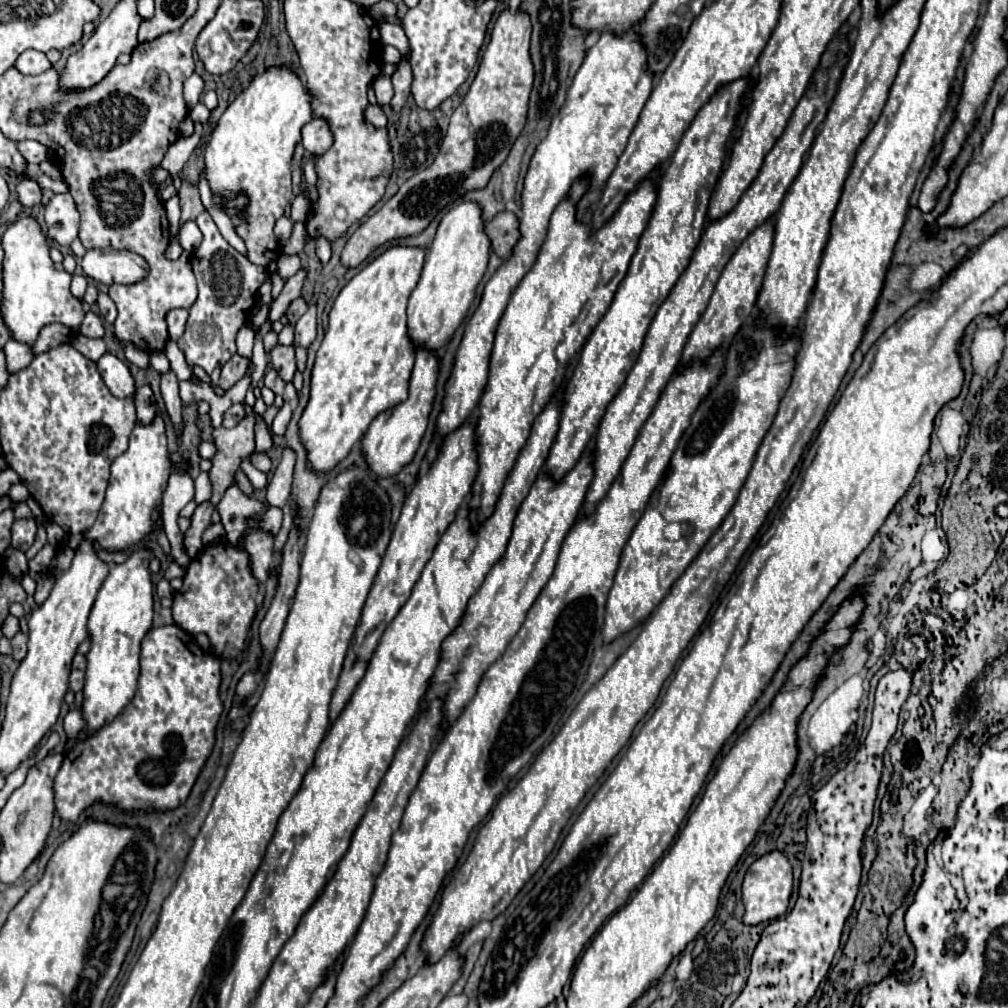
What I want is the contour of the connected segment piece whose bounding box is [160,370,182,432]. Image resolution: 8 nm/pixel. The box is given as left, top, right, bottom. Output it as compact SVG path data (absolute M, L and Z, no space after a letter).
M172 370L162 374L160 390L162 390L162 398L166 402L168 414L170 414L172 422L174 422L174 426L176 426L176 432L180 432L180 428L182 428L182 416L180 416L182 400L180 400L180 394L178 394L178 378L176 378L176 374Z

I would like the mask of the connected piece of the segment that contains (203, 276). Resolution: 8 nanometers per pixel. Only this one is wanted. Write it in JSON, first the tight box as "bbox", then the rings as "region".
{"bbox":[178,212,266,374],"region":[[[202,212],[196,218],[198,228],[202,228],[204,240],[200,248],[194,252],[192,270],[198,280],[198,300],[190,308],[190,318],[186,324],[186,332],[178,340],[178,348],[184,352],[188,366],[200,366],[206,374],[230,360],[236,352],[236,334],[240,326],[252,312],[252,306],[258,300],[258,288],[266,280],[266,270],[254,266],[248,258],[240,256],[220,234],[212,216]]]}

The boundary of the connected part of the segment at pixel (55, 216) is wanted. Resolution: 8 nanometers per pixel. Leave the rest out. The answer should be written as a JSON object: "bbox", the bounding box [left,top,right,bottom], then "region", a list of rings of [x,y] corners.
{"bbox":[46,194,80,246],"region":[[[56,194],[52,202],[46,206],[46,224],[48,236],[62,246],[70,246],[78,236],[80,214],[74,206],[74,198],[70,194]]]}

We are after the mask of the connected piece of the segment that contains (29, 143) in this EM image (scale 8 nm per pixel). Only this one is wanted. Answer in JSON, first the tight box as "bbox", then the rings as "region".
{"bbox":[18,140,50,164],"region":[[[24,140],[18,144],[18,150],[20,154],[28,160],[28,162],[36,162],[40,164],[42,160],[48,160],[50,158],[50,152],[46,150],[46,146],[42,146],[40,142],[36,140]]]}

